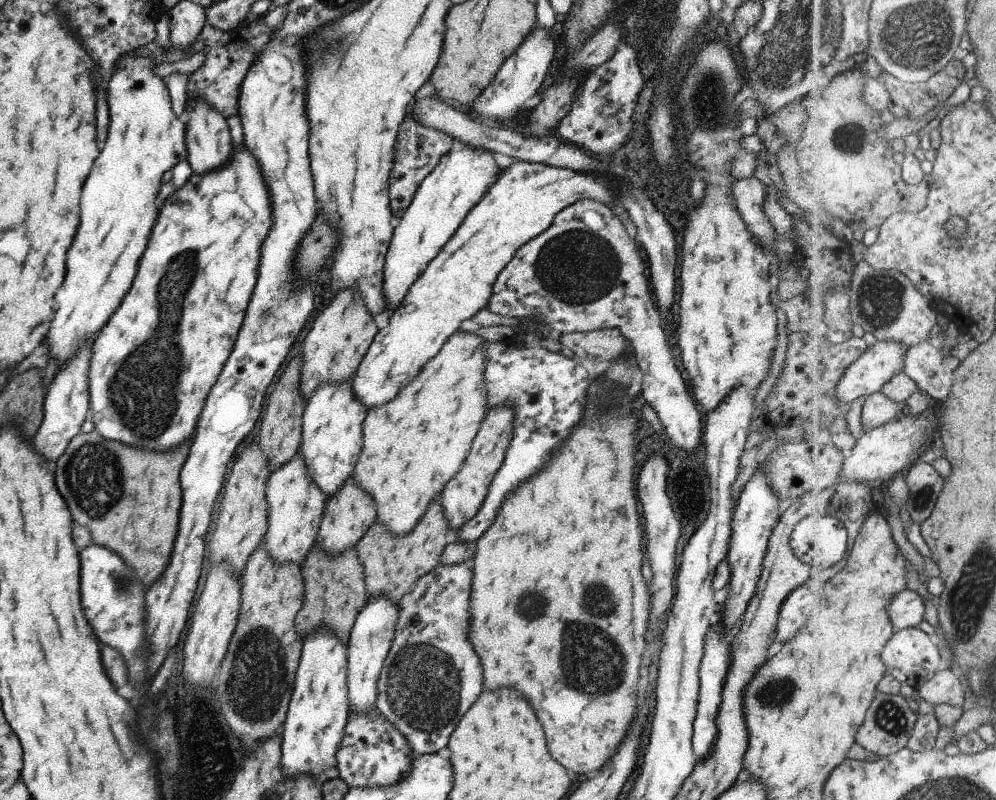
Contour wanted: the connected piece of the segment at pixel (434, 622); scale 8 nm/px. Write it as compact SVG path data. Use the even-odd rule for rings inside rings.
M471 561L459 562L459 564L451 564L451 566L443 566L438 564L433 570L421 576L413 586L413 590L409 594L405 594L399 600L397 606L397 621L395 622L393 639L389 648L389 653L383 662L379 678L377 680L377 698L375 700L376 710L407 740L409 750L415 756L423 754L435 754L444 752L450 735L453 733L455 726L459 720L463 718L463 714L467 712L467 708L471 708L473 700L477 698L479 690L481 690L481 666L477 660L477 654L473 652L471 644L467 642L467 626L469 626L469 598L470 598L470 583L471 583Z

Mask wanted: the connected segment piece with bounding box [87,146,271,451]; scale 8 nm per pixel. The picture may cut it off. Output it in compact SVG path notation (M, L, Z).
M243 146L233 147L233 156L219 170L211 170L211 172L203 174L191 174L187 178L187 182L179 190L175 190L163 202L163 206L158 208L157 222L155 222L155 226L149 234L147 248L145 248L143 256L140 257L139 266L135 270L135 278L133 278L131 287L121 300L119 308L111 314L111 318L108 322L105 322L105 326L99 330L99 334L91 342L89 368L87 368L88 393L90 394L88 411L89 419L92 421L96 433L105 439L121 440L125 444L135 442L135 444L147 446L147 448L163 448L161 451L171 449L169 446L178 446L185 443L188 441L189 436L194 435L197 416L199 416L207 394L214 386L233 349L237 330L243 322L243 314L245 314L245 308L247 308L247 302L249 302L249 296L251 296L251 290L253 290L255 278L257 278L259 248L261 248L263 238L269 232L269 224L271 224L271 206L269 206L267 186L263 182L263 176L259 172L259 166L257 166L255 158Z

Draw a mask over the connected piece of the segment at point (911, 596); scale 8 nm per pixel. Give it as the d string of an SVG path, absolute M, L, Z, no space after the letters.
M903 590L891 600L887 612L895 633L917 627L923 622L925 616L925 598L919 596L915 590Z

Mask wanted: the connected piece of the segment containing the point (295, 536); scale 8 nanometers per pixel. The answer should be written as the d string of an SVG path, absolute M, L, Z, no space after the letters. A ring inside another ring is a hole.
M299 453L268 474L265 497L267 531L260 545L267 552L267 556L273 560L273 564L289 562L289 564L301 566L314 545L327 496L312 482Z

